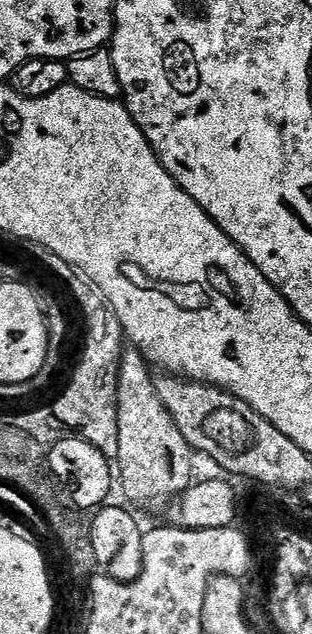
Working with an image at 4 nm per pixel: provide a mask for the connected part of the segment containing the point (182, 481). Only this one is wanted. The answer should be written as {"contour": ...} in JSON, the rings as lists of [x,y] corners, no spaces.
{"contour":[[[128,350],[123,353],[118,375],[120,446],[116,472],[120,477],[120,488],[122,484],[131,505],[150,504],[153,500],[166,500],[169,496],[181,497],[195,479],[195,449],[190,447],[184,434],[180,434],[172,414],[168,414],[158,393],[155,377],[150,377],[150,371],[151,365],[141,352]]]}

